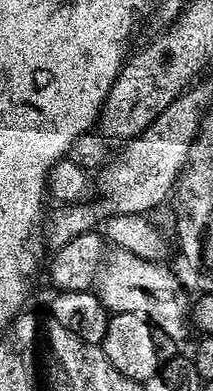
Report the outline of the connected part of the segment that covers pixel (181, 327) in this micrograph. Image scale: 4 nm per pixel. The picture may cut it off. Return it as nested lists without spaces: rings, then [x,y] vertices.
[[[113,250],[99,268],[94,290],[111,314],[134,313],[151,323],[159,334],[179,341],[190,331],[190,295],[184,292],[180,279],[163,262],[143,260],[134,253]]]

